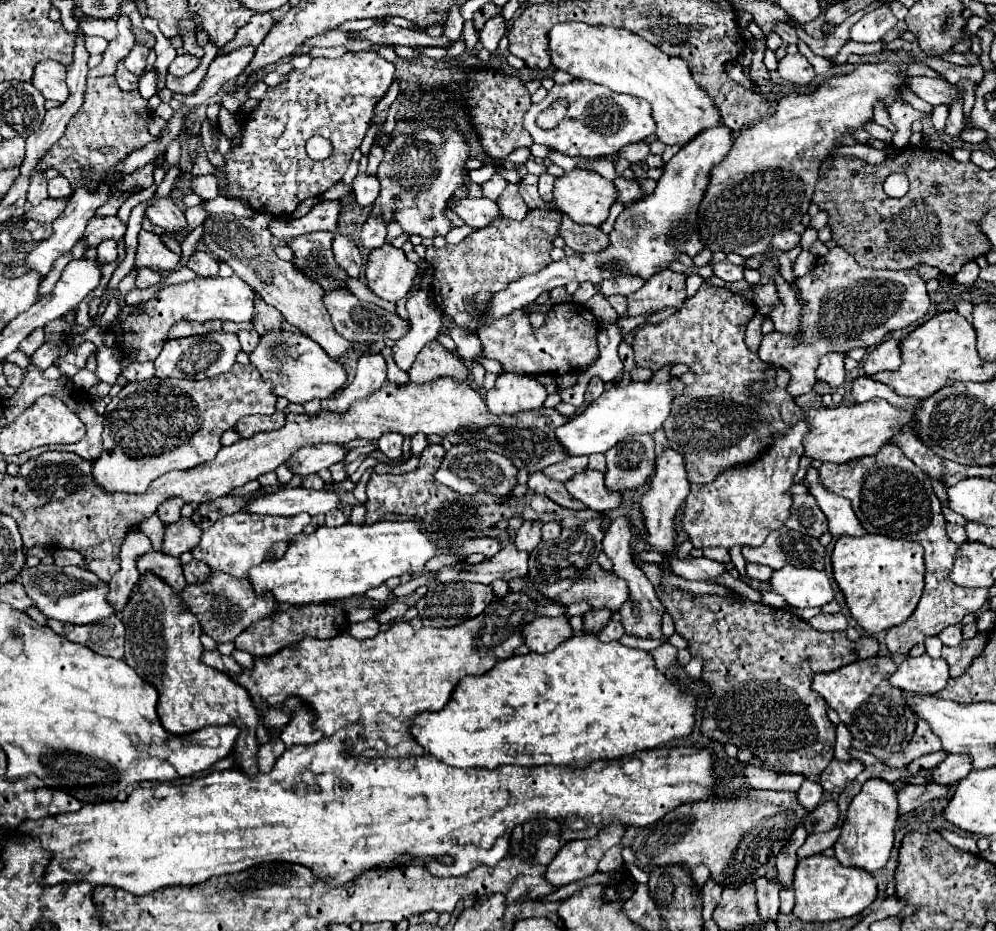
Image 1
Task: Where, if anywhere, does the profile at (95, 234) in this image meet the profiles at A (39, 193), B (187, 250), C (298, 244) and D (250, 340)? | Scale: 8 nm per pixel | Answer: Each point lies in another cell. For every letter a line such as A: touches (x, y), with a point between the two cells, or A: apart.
A: apart
B: apart
C: apart
D: apart

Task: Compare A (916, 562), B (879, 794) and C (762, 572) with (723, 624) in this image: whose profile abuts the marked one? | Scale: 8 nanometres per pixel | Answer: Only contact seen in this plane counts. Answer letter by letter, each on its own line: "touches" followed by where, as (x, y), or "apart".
A: touches (870, 634)
B: apart
C: apart

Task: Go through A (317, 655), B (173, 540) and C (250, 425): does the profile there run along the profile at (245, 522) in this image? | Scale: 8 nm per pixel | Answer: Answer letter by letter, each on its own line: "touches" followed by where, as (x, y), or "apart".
A: apart
B: touches (198, 542)
C: apart

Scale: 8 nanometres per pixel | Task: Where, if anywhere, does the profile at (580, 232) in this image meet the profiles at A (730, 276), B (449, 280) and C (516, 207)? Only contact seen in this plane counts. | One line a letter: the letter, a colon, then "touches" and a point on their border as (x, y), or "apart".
A: apart
B: touches (559, 224)
C: apart

